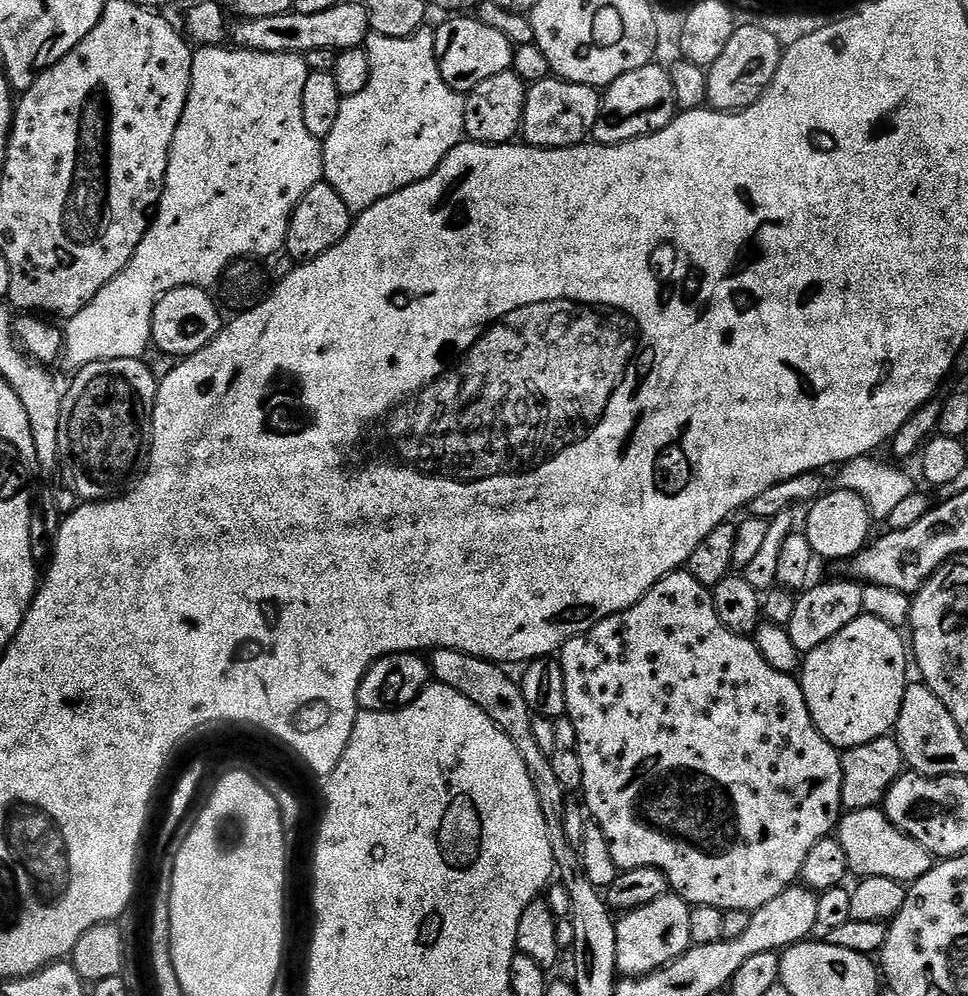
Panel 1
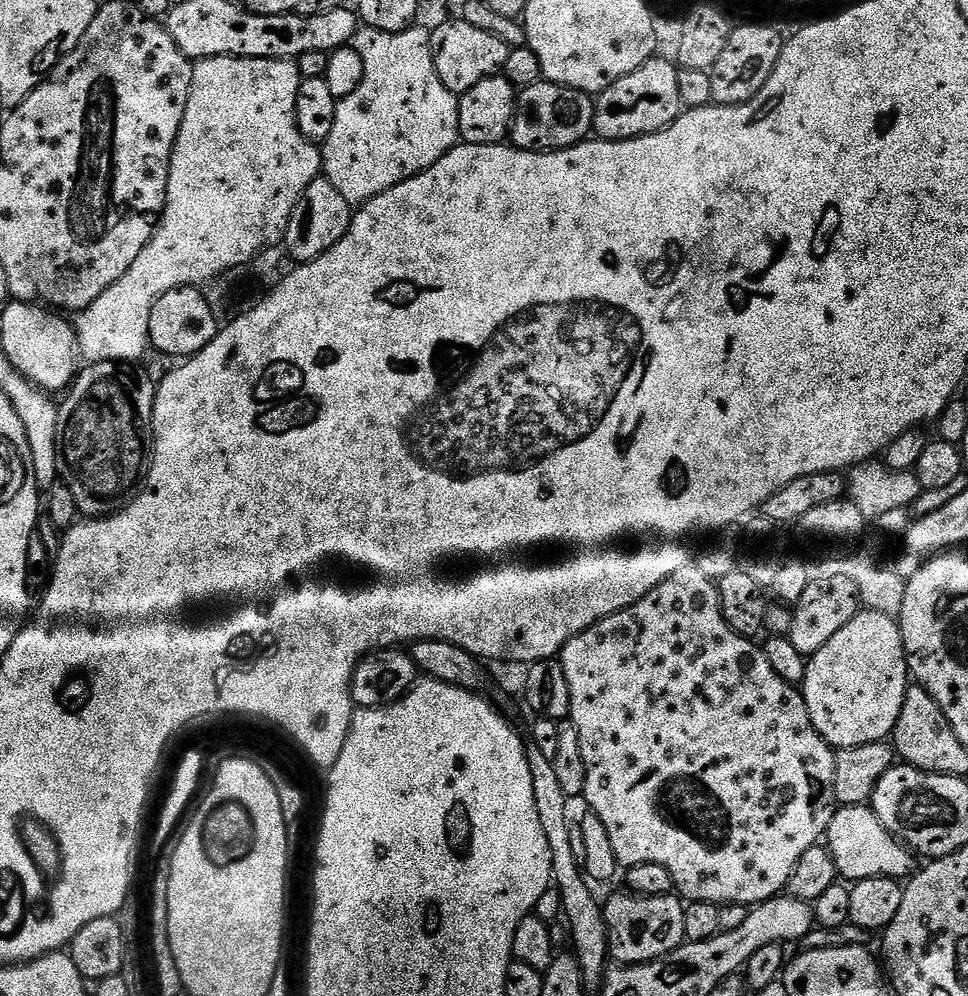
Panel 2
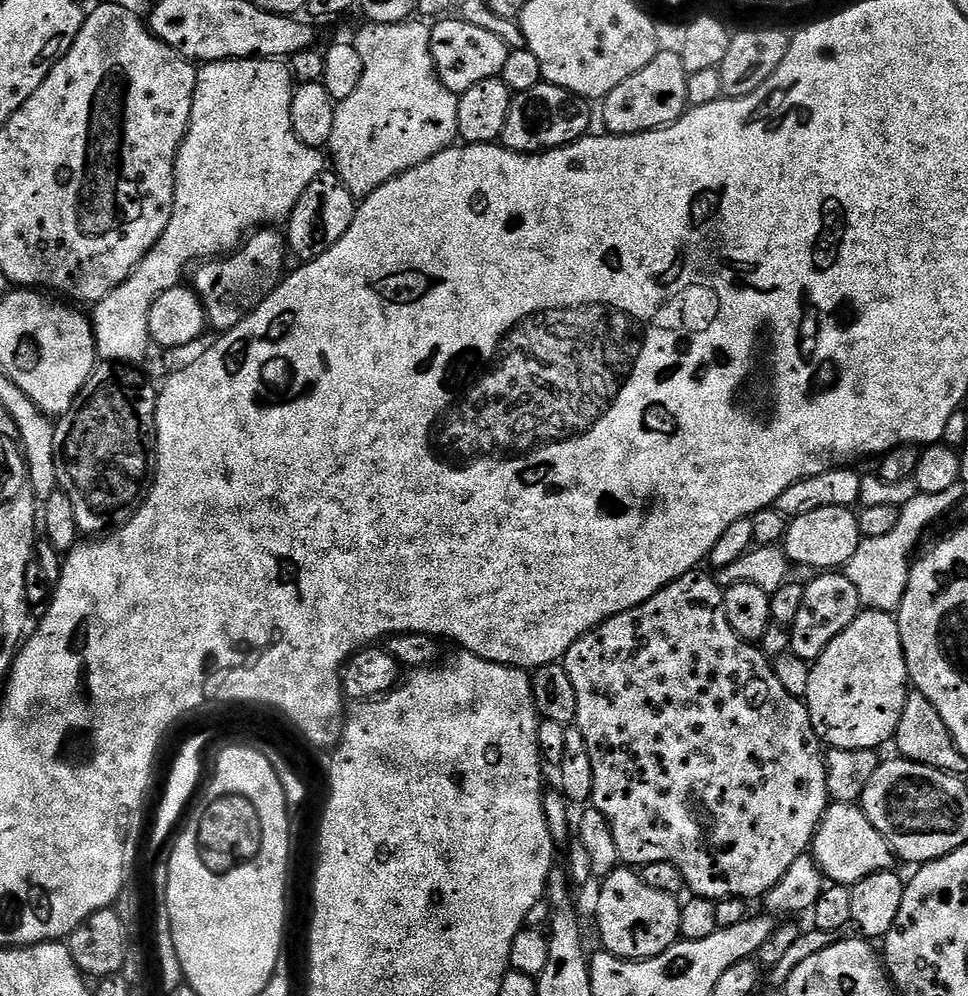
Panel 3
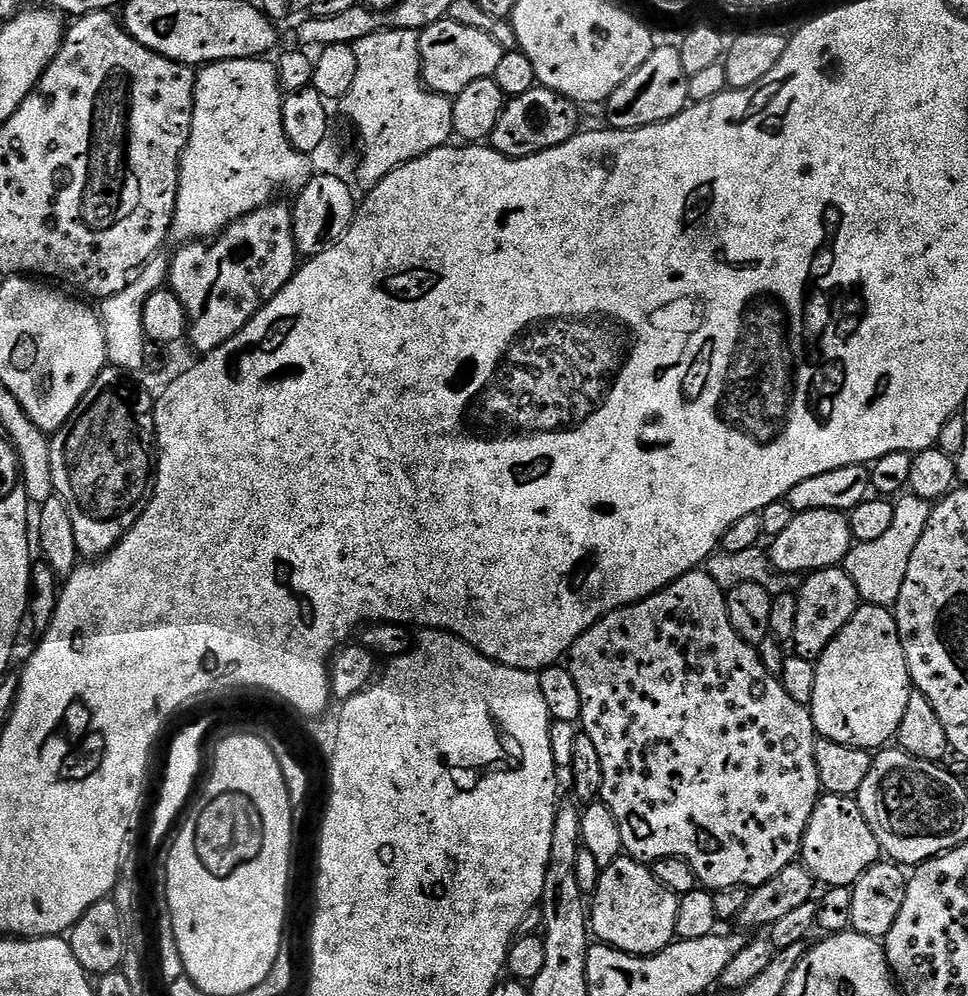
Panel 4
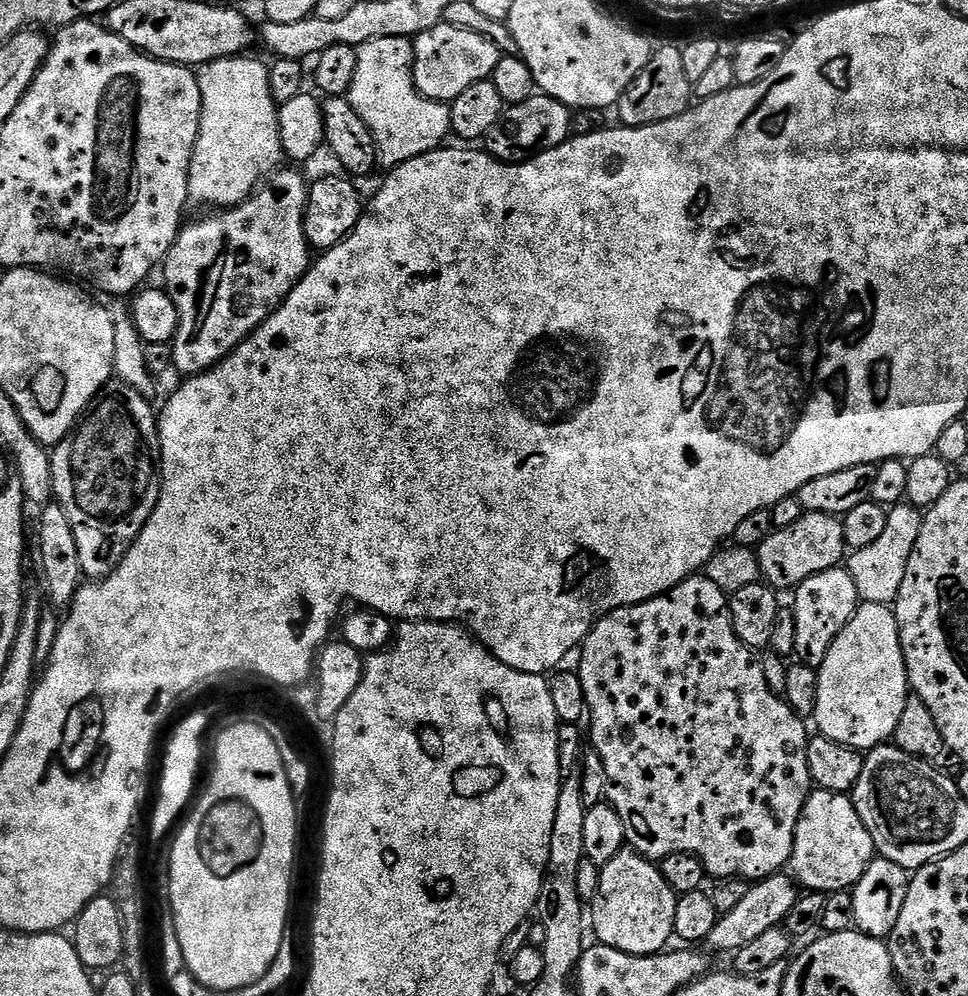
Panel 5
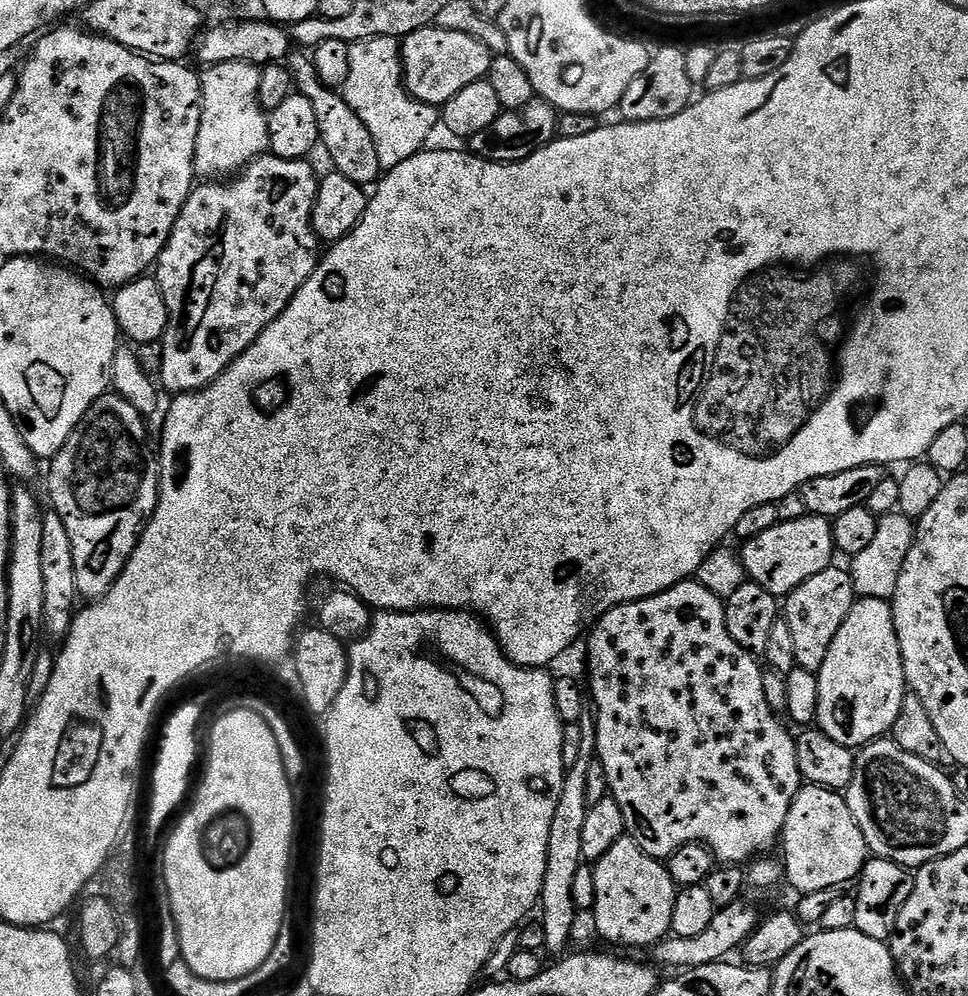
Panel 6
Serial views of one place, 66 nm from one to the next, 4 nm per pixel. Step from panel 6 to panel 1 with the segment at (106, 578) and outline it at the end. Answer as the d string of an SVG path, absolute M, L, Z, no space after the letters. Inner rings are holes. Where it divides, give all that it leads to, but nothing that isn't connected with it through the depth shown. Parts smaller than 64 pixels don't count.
M134 358L99 360L79 369L73 376L76 377L72 385L63 393L62 418L58 422L58 464L62 472L64 468L67 483L81 501L111 500L121 491L120 484L135 481L145 467L152 447L152 415L158 381L143 359Z

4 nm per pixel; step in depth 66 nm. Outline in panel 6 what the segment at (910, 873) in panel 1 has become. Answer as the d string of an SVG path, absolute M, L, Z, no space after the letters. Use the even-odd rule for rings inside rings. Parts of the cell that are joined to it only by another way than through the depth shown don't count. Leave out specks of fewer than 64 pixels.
M813 784L801 787L794 798L782 833L782 848L783 844L784 875L796 894L843 889L844 884L851 885L859 877L870 859L868 843L854 814L850 814L847 799L839 792Z

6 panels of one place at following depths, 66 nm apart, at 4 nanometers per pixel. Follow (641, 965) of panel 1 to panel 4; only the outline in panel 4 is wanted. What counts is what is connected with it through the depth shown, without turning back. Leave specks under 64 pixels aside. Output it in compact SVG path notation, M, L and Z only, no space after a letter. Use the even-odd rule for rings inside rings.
M631 858L614 861L609 868L603 869L595 892L590 896L590 932L599 943L632 956L654 956L657 952L673 943L676 935L676 919L680 901L658 878L654 878L647 863Z

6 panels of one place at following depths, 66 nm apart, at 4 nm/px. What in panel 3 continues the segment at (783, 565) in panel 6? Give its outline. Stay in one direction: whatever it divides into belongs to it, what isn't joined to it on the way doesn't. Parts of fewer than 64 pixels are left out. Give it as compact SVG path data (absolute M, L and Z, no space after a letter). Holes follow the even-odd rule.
M822 506L822 510L791 517L782 547L793 565L816 568L812 570L840 570L854 558L854 550L858 550L861 539L860 518L852 508Z

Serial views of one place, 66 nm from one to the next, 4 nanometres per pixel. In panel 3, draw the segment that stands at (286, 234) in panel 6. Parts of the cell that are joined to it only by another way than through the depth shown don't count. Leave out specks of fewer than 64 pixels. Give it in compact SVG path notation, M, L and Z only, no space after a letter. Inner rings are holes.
M272 226L257 230L227 258L205 260L195 269L194 291L200 297L204 313L208 315L209 325L213 329L216 327L217 333L228 332L238 326L238 322L249 319L275 293L285 271L286 257L285 237L276 232L279 231Z

